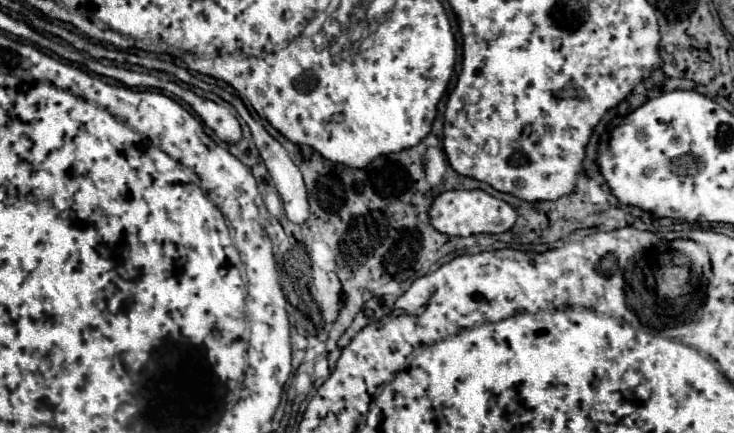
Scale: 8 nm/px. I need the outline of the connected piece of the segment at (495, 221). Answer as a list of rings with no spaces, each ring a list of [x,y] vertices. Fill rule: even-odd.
[[[482,189],[444,191],[434,199],[430,207],[430,221],[434,223],[434,229],[446,235],[460,235],[460,237],[470,237],[476,233],[504,233],[514,227],[516,219],[518,219],[518,213],[512,205],[484,193]]]

